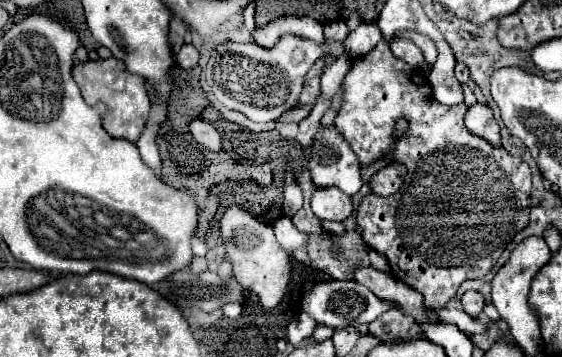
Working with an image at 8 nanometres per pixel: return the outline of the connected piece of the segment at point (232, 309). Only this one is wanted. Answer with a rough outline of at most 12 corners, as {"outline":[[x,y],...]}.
{"outline":[[227,302],[221,306],[225,318],[235,320],[241,316],[241,302]]}

